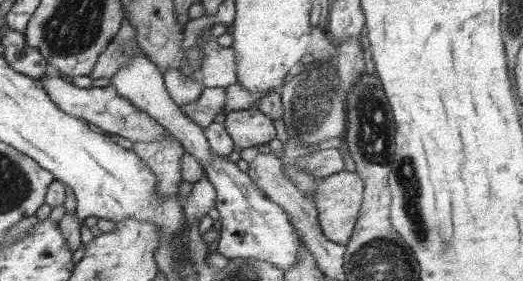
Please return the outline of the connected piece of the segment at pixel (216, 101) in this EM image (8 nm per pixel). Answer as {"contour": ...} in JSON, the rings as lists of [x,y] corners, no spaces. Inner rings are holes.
{"contour":[[[205,87],[201,97],[190,104],[182,105],[183,112],[201,127],[215,123],[215,116],[226,114],[227,92],[225,87]]]}

